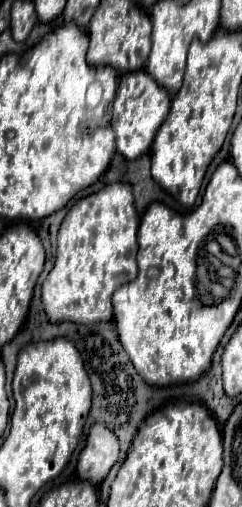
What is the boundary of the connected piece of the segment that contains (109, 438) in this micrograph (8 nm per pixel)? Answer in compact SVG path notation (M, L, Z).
M96 422L88 434L86 448L78 456L78 478L98 486L116 464L118 452L118 438L102 422Z

